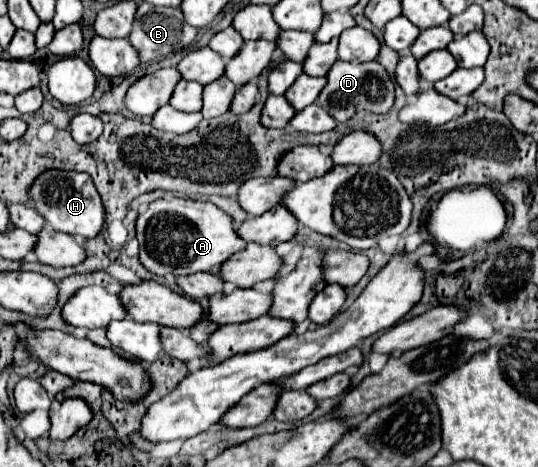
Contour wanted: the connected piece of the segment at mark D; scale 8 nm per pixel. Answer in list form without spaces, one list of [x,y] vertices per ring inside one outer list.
[[[335,61],[331,71],[327,73],[327,85],[317,97],[317,103],[337,121],[347,121],[353,117],[355,111],[371,111],[371,113],[385,113],[391,109],[395,99],[391,75],[377,63],[345,63]]]

